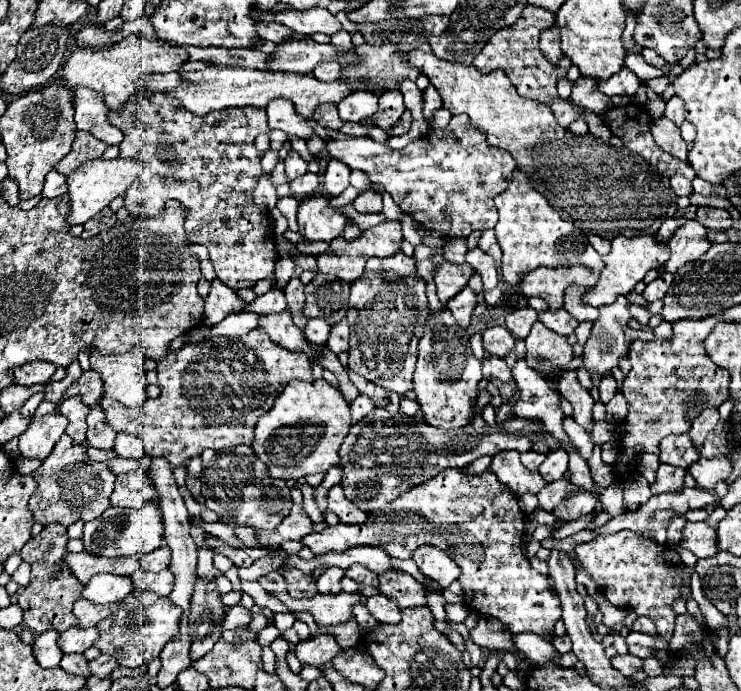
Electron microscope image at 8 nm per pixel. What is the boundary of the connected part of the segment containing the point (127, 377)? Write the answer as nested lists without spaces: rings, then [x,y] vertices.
[[[133,347],[127,353],[109,355],[93,349],[89,363],[103,379],[105,397],[111,397],[127,407],[139,407],[147,399],[147,373],[143,359],[145,357],[139,347]]]

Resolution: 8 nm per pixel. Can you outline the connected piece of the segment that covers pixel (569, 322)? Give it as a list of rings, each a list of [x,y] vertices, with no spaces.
[[[559,309],[559,311],[555,311],[555,313],[541,311],[541,313],[539,313],[539,321],[541,321],[547,329],[551,329],[551,331],[555,331],[555,333],[559,333],[559,335],[565,335],[565,337],[571,335],[571,333],[575,331],[575,327],[579,325],[577,319],[571,317],[565,309]]]

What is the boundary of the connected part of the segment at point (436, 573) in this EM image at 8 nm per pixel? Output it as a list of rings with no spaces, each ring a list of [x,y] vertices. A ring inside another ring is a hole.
[[[423,545],[423,547],[415,549],[413,561],[417,563],[417,567],[421,569],[423,575],[439,581],[439,585],[443,585],[443,587],[451,585],[461,575],[461,569],[457,567],[457,563],[445,551],[437,549],[433,545]]]

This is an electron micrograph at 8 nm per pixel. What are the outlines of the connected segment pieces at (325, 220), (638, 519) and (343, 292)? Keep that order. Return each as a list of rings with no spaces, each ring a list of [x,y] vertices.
[[[317,191],[307,201],[301,201],[297,209],[297,223],[299,231],[309,241],[333,241],[335,237],[343,235],[347,217],[341,215],[337,209],[327,207],[327,195]]]
[[[683,487],[681,491],[675,491],[675,493],[659,493],[659,495],[653,495],[647,503],[639,505],[639,509],[635,511],[627,511],[619,517],[613,517],[607,525],[595,529],[597,533],[617,533],[621,529],[631,529],[643,537],[651,537],[653,541],[657,541],[659,545],[665,545],[665,531],[667,531],[667,521],[671,517],[671,513],[687,513],[689,509],[701,509],[705,505],[715,505],[717,503],[717,493],[713,489],[703,489],[703,487]]]
[[[317,273],[309,285],[305,285],[305,309],[307,317],[321,317],[329,325],[337,325],[347,315],[351,283],[339,281],[339,277]]]

